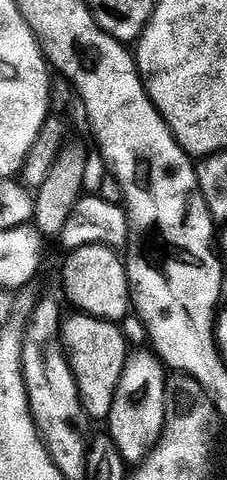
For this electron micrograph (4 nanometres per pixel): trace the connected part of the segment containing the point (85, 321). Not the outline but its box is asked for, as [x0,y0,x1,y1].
[62,315,130,419]

